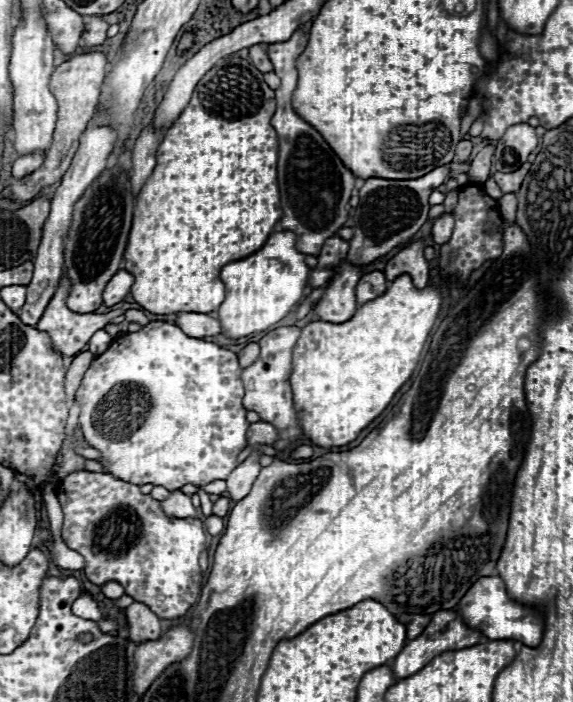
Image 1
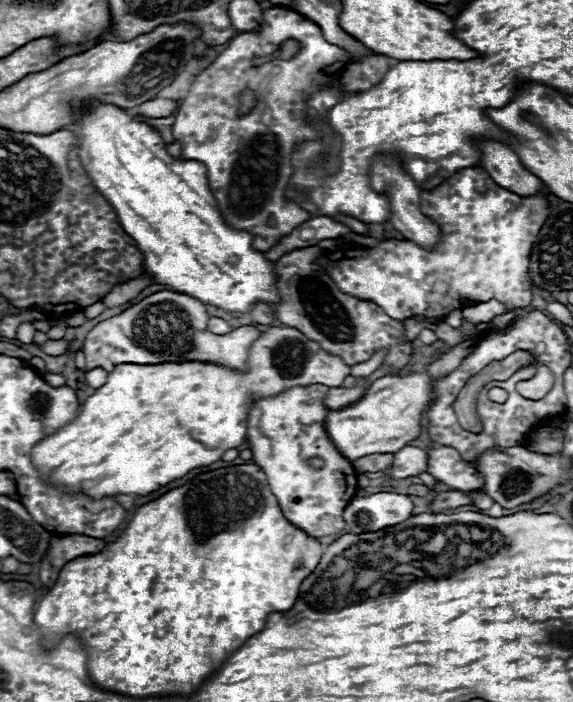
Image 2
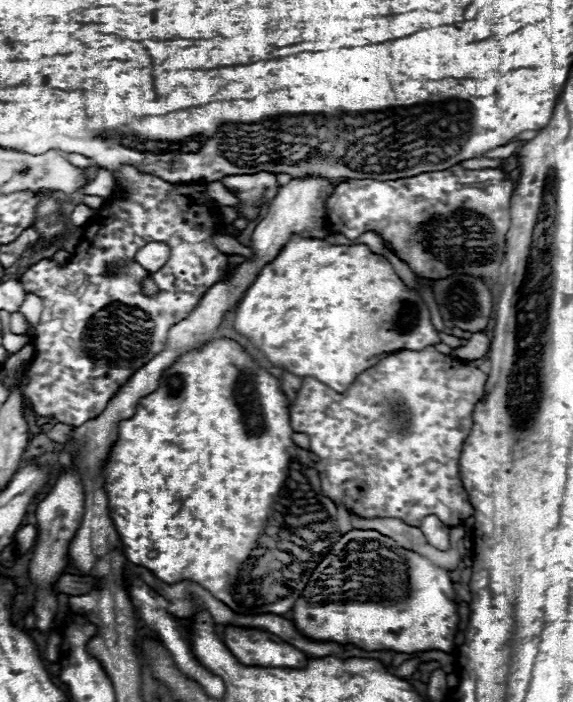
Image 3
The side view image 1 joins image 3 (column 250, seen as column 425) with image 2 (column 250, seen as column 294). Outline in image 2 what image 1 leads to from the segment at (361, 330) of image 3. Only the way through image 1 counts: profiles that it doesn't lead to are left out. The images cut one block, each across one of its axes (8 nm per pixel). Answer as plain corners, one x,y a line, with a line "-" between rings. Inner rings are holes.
270,326
266,332
262,332
252,348
248,350
248,370
246,372
238,372
238,370
232,370
232,368
226,368
222,364
212,364
212,362
162,362
162,364
120,364
116,366
116,370
112,370
108,374
108,382
98,388
84,404
82,404
82,410
78,414
78,418
64,426
62,430
58,430
56,434
44,438
36,450
32,450
32,462
34,466
42,472
44,478
48,478
50,482
54,484
62,484
74,492
84,492
84,494
90,494
92,498
102,498
102,496
114,496
118,492
122,494
150,494
154,490
158,490
160,486
176,480
176,478
182,478
186,476
190,470
194,468
200,468
200,466
208,466
216,460
220,460
220,456
228,450
228,448
238,448
242,442
244,442
244,436
246,436
246,430
248,430
248,412
252,408
252,402
260,400
260,398
266,398
266,396
276,396
288,388
294,388
294,386
310,386
310,384
326,384
330,388
336,388
344,382
344,378
350,374
350,368
342,362
340,356
332,356
328,354
326,350
320,348
318,342
306,338
300,330
296,328
278,328
278,326

